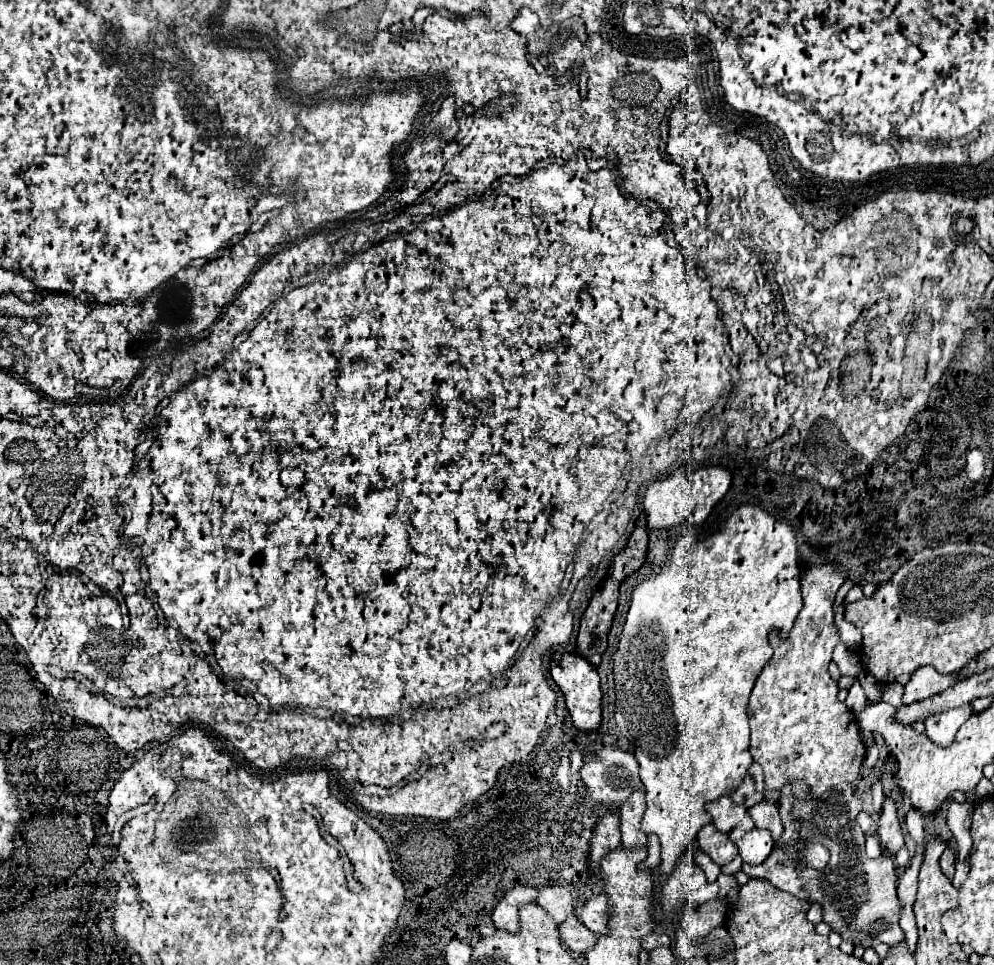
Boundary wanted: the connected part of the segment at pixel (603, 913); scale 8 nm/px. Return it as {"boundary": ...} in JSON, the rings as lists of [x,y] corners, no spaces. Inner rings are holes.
{"boundary":[[[600,894],[600,896],[592,896],[584,904],[580,920],[588,930],[592,930],[596,934],[608,934],[606,932],[606,918],[608,916],[610,916],[610,900],[604,894]]]}

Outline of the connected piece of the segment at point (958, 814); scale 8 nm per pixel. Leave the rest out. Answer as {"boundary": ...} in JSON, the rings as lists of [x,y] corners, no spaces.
{"boundary":[[[966,800],[966,802],[950,802],[948,808],[948,828],[958,844],[958,862],[956,862],[956,876],[954,876],[954,886],[958,888],[962,884],[962,880],[966,880],[969,870],[968,864],[968,850],[972,844],[972,838],[968,834],[970,828],[970,820],[972,820],[972,810],[974,810],[974,802]]]}

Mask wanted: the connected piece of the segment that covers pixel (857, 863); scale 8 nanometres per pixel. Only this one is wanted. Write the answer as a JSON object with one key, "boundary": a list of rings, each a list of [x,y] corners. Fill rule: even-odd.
{"boundary":[[[850,786],[842,790],[834,788],[816,800],[798,800],[794,802],[790,816],[800,824],[802,842],[818,842],[830,850],[830,862],[818,870],[812,866],[798,866],[794,854],[798,846],[774,846],[770,858],[760,866],[744,864],[744,872],[754,878],[766,878],[774,888],[794,894],[796,898],[806,898],[822,906],[822,920],[830,926],[832,932],[844,936],[864,936],[856,940],[854,946],[872,948],[872,942],[884,942],[890,948],[898,946],[904,940],[904,932],[898,926],[900,904],[896,898],[896,868],[894,858],[882,854],[876,860],[866,858],[864,852],[864,832],[856,824],[856,814],[860,812],[860,800],[852,794]]]}

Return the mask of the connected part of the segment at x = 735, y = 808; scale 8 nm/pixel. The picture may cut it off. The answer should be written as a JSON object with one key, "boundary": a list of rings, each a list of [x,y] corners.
{"boundary":[[[722,796],[714,802],[710,802],[708,806],[712,818],[714,818],[714,826],[724,832],[724,834],[730,834],[730,830],[754,830],[754,822],[748,814],[748,810],[744,806],[738,806],[736,802],[730,800],[730,796]]]}

